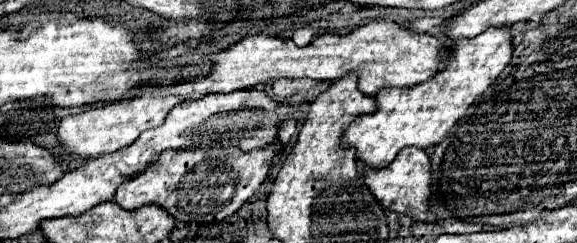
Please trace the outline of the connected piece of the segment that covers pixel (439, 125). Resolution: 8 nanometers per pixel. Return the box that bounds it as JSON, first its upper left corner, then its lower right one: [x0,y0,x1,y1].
[342,28,512,168]

